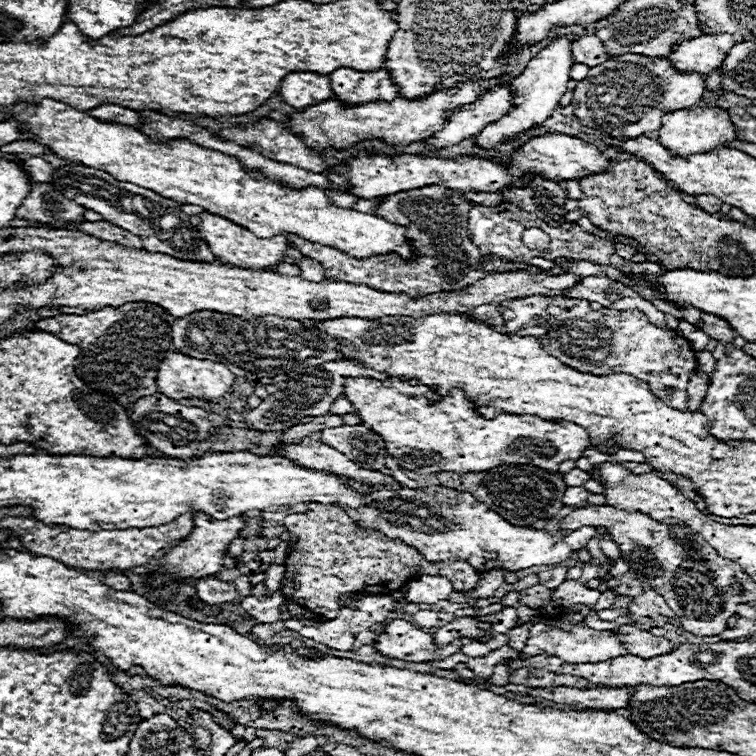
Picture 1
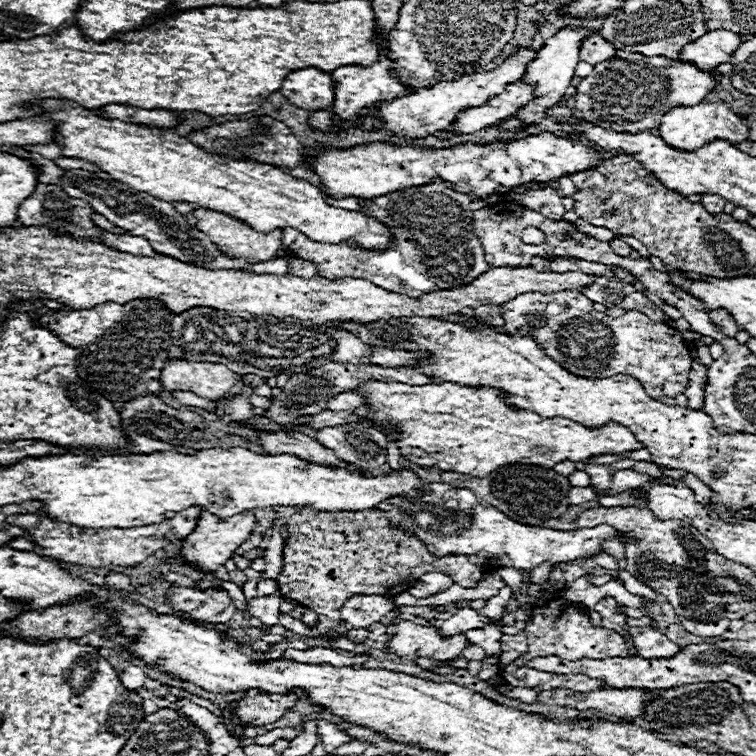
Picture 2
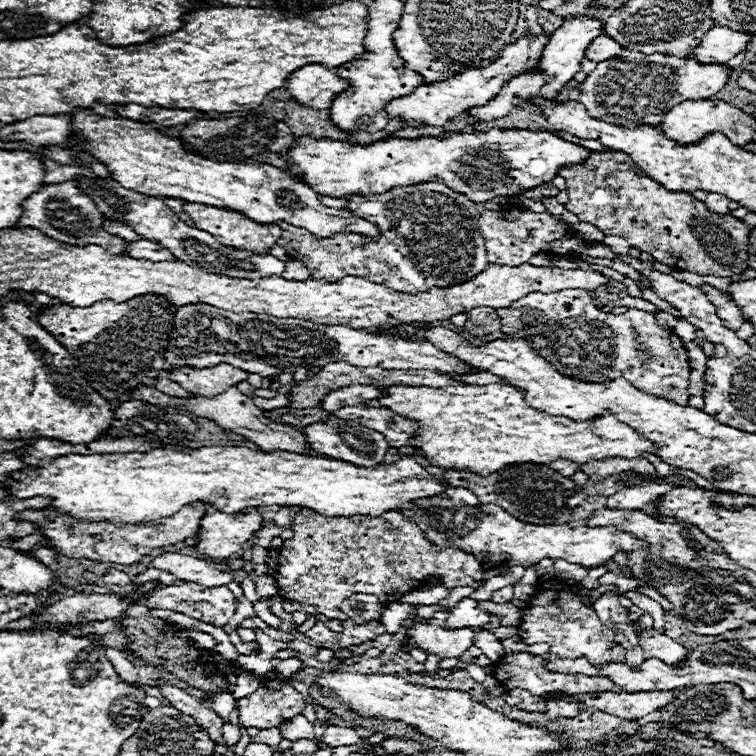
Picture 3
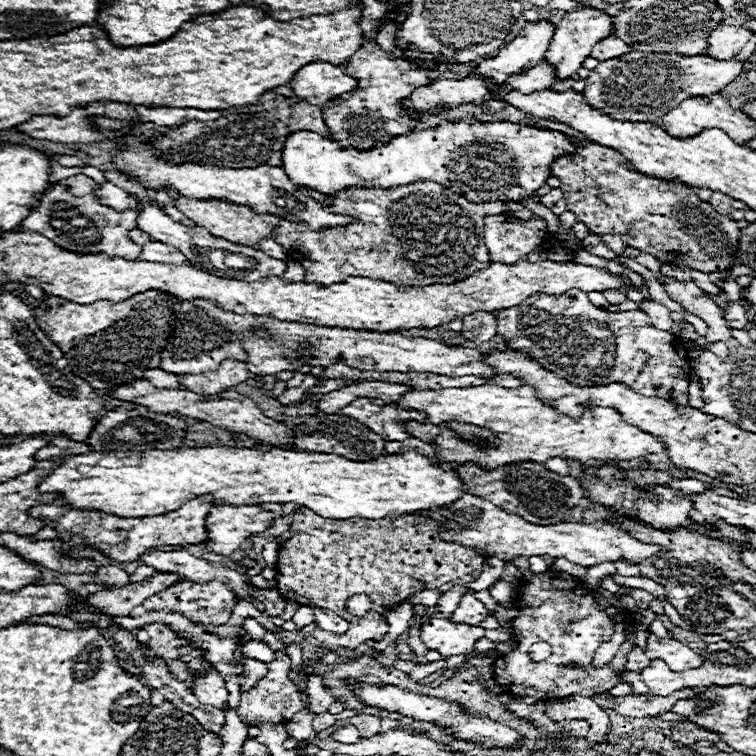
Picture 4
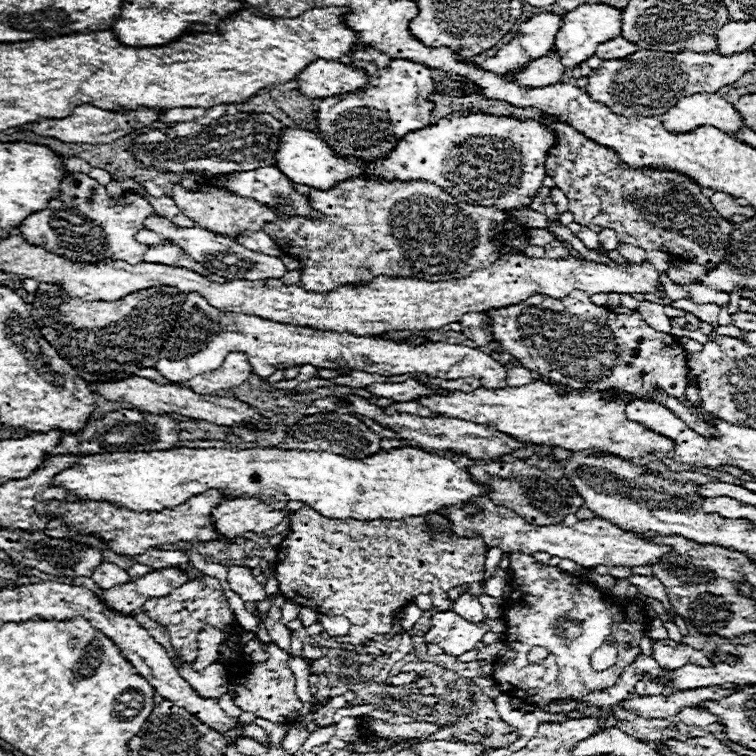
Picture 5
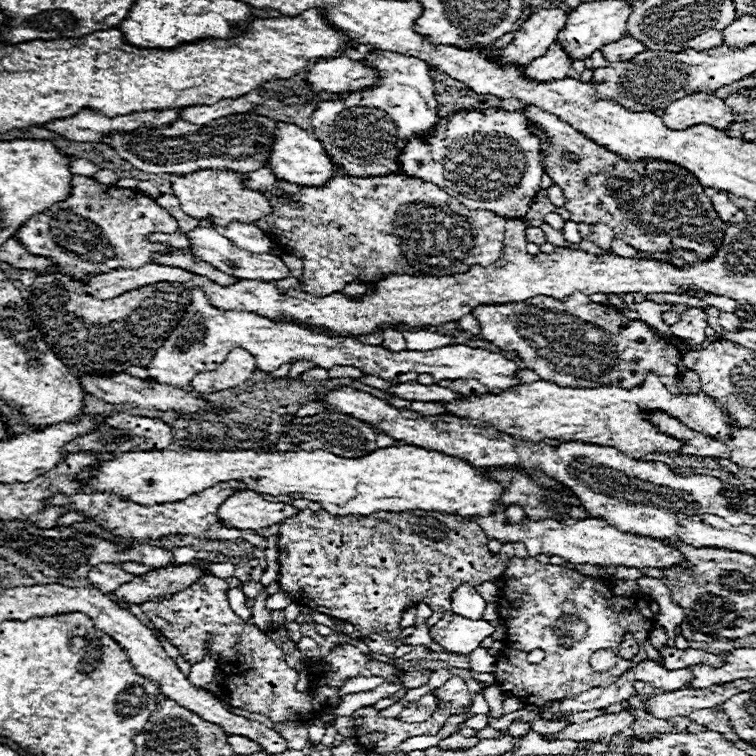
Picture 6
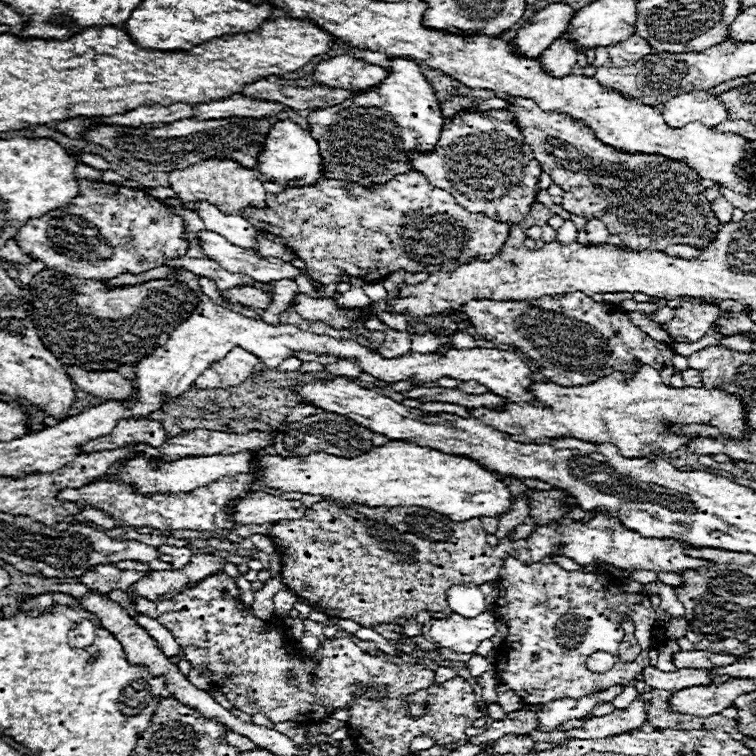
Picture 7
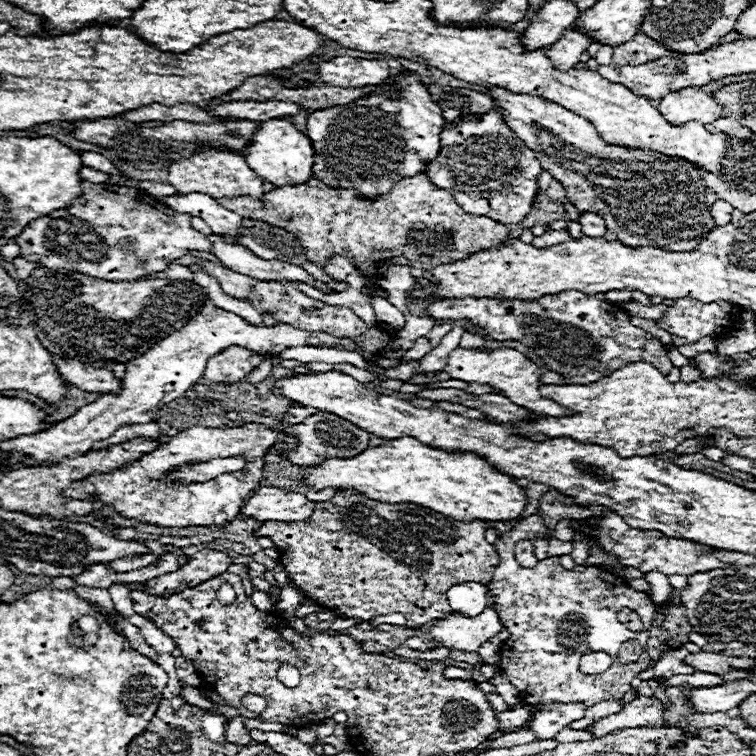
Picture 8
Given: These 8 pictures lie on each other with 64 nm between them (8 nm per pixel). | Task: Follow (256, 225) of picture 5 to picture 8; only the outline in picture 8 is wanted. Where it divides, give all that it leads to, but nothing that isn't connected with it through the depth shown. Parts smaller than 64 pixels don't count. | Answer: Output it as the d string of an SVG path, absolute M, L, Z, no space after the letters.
M204 146L196 152L192 152L190 156L184 156L176 162L170 164L168 168L168 182L180 192L180 194L188 194L188 192L202 192L208 194L212 198L222 198L222 196L254 196L254 198L262 198L264 190L262 190L262 178L256 176L248 164L246 158L240 152L234 152L230 148L212 148L212 146Z

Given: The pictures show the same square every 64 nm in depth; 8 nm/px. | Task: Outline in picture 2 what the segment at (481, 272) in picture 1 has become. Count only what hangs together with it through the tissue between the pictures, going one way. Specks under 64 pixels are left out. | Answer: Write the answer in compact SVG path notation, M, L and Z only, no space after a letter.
M426 184L426 186L416 186L416 188L404 188L404 190L396 190L378 198L370 198L370 200L362 200L362 208L360 212L372 214L372 218L380 218L380 222L384 222L384 226L388 226L392 230L392 234L396 234L396 238L392 240L392 246L384 248L384 250L362 250L360 246L356 246L356 242L348 244L348 242L340 242L340 244L322 244L322 242L314 242L308 236L300 234L298 230L292 228L284 228L284 242L282 248L290 254L294 254L296 258L304 258L308 262L316 262L316 270L318 276L324 278L364 278L376 286L382 286L384 290L396 290L400 294L426 294L428 290L450 290L462 284L468 284L472 280L476 280L480 274L484 274L490 266L484 260L484 248L480 246L480 238L476 238L474 234L474 226L472 226L472 214L484 206L490 206L484 200L474 200L468 198L466 194L460 194L448 186L442 184Z

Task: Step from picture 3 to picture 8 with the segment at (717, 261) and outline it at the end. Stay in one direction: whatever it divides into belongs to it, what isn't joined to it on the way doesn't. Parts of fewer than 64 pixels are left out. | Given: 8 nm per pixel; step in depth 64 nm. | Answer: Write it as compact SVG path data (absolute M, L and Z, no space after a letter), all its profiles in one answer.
M488 86L488 94L500 108L500 114L504 116L506 124L524 140L524 144L530 150L534 150L544 170L564 184L566 188L564 202L574 204L580 212L582 210L598 212L606 220L606 228L614 232L624 246L666 248L670 242L704 236L714 228L714 218L710 216L710 210L706 206L706 196L704 196L706 188L702 186L698 170L688 160L664 156L654 150L632 150L626 146L606 144L588 120L540 96L514 94L510 90L496 86Z

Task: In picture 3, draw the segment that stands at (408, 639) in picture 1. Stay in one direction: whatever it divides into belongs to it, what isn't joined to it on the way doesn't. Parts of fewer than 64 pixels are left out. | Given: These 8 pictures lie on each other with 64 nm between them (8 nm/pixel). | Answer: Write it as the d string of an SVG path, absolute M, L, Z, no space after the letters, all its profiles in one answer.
M414 622L408 624L408 634L406 638L412 638L426 654L436 654L438 658L460 658L472 644L474 644L476 628L444 628L440 624L430 624L430 622Z

